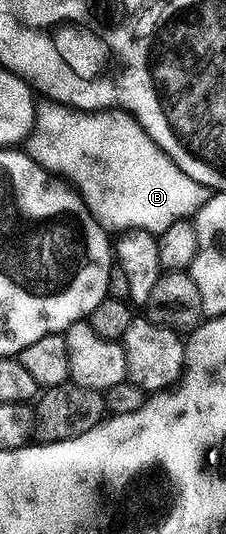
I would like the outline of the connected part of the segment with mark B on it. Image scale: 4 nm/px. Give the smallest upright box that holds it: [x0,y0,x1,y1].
[26,102,210,233]

